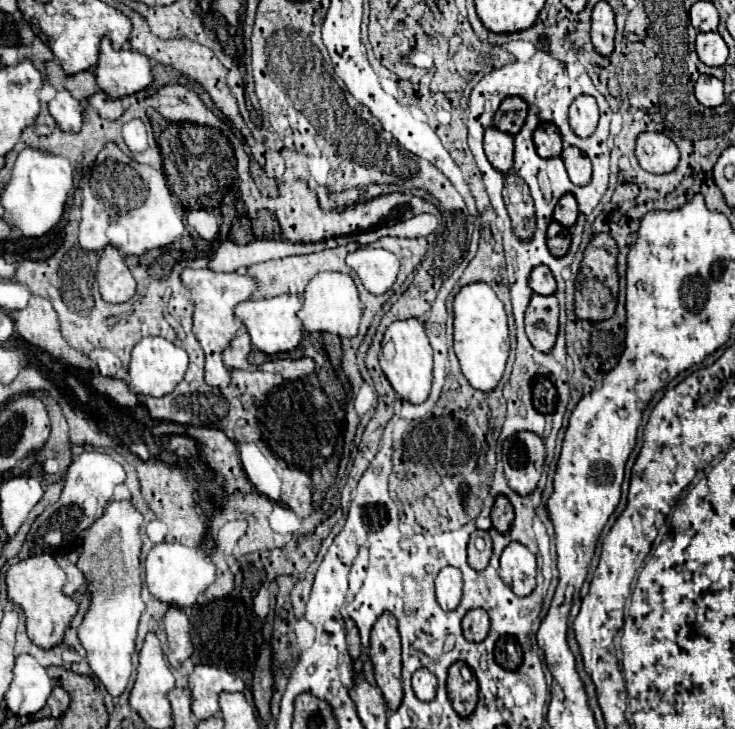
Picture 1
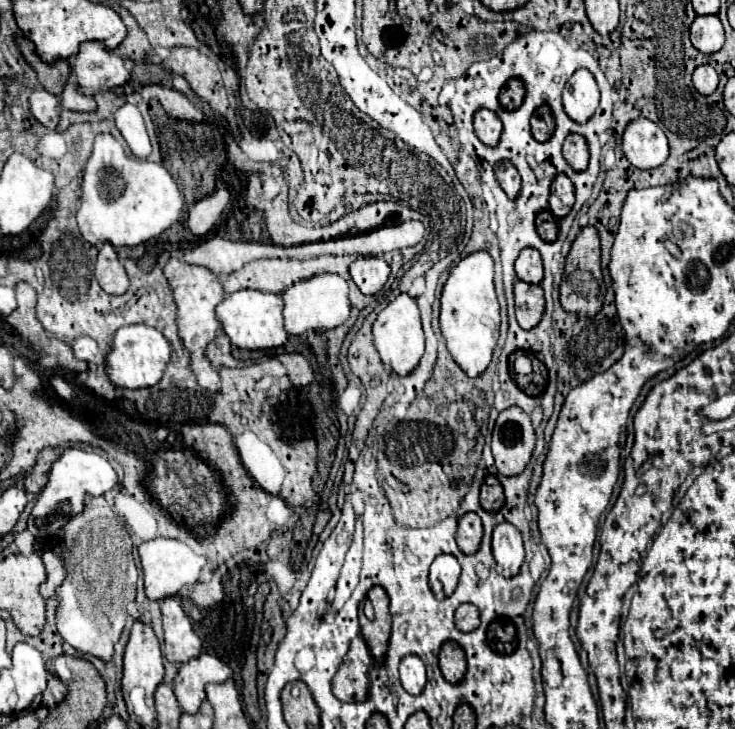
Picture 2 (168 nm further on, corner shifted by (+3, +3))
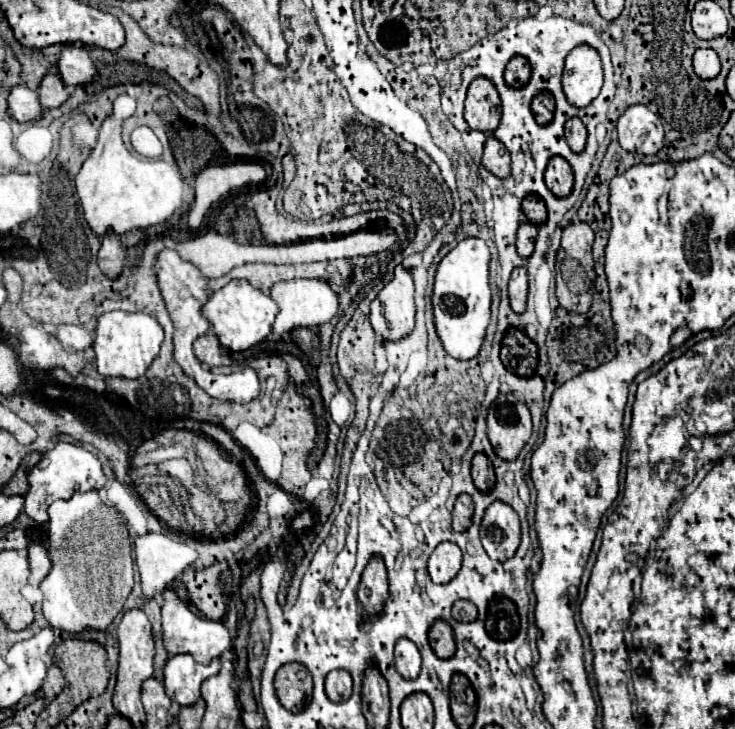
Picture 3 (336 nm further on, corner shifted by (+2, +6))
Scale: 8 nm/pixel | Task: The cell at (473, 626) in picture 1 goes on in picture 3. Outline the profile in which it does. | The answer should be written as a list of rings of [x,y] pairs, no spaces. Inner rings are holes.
[[[458,600],[452,606],[452,618],[458,622],[474,622],[476,616],[478,616],[478,610],[470,600]]]

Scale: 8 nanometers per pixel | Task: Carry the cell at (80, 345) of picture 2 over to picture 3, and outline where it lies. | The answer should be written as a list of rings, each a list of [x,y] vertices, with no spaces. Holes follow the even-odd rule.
[[[60,324],[56,330],[56,338],[68,352],[90,350],[92,348],[92,334],[74,324]]]

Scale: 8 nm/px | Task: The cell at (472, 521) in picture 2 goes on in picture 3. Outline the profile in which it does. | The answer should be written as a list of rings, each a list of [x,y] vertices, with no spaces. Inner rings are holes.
[[[460,494],[454,504],[454,510],[452,510],[452,528],[456,532],[464,532],[472,524],[472,520],[470,520],[472,512],[474,512],[472,498],[468,494]]]

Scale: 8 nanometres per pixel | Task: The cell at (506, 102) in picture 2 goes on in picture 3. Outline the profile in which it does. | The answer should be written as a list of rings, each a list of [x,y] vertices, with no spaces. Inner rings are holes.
[[[516,56],[516,58],[512,58],[510,62],[508,62],[508,66],[506,66],[506,72],[504,72],[504,80],[506,80],[506,84],[510,84],[510,86],[514,86],[514,88],[520,88],[520,86],[524,86],[524,84],[528,84],[528,80],[530,80],[530,62],[526,60],[526,58],[520,58],[520,56]]]

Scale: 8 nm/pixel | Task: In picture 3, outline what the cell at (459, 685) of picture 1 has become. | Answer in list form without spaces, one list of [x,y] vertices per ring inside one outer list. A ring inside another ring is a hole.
[[[436,620],[432,624],[432,630],[428,630],[428,642],[432,646],[432,650],[440,656],[440,658],[450,658],[456,650],[454,646],[454,634],[448,622],[444,620]]]

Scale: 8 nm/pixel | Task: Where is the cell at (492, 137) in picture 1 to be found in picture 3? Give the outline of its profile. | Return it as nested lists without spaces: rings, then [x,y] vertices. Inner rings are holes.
[[[476,78],[464,100],[464,120],[472,130],[494,132],[500,124],[500,96],[488,78]]]

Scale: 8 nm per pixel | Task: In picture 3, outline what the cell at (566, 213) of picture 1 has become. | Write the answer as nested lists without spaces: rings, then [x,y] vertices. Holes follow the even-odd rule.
[[[560,156],[550,158],[548,166],[546,166],[546,172],[544,172],[544,180],[546,180],[546,186],[556,196],[560,196],[560,198],[568,196],[570,190],[572,190],[572,184],[574,184],[574,176],[572,176],[570,164]]]

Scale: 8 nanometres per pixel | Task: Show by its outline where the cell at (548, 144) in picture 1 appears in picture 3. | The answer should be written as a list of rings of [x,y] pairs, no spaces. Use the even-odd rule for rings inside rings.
[[[548,90],[534,96],[532,112],[534,112],[534,118],[538,124],[548,124],[554,116],[554,96]]]

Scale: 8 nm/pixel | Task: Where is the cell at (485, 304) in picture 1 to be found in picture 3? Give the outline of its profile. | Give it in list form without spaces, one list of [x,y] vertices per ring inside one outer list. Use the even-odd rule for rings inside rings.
[[[464,238],[436,266],[434,278],[434,324],[444,350],[458,360],[470,360],[480,352],[490,322],[490,250],[482,238]]]

